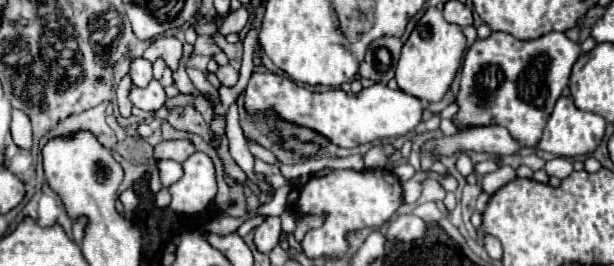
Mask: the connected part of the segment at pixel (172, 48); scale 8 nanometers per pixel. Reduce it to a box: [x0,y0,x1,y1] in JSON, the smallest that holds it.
[142,35,182,71]

